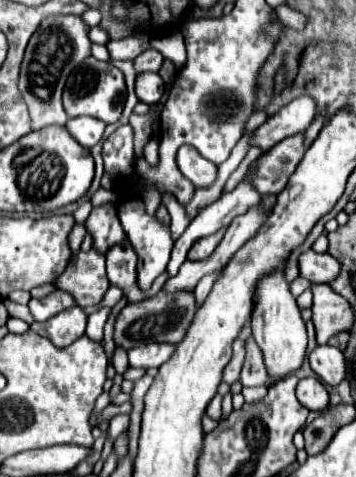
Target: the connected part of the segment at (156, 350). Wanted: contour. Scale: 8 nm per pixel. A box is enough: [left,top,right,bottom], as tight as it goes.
[128,343,176,367]

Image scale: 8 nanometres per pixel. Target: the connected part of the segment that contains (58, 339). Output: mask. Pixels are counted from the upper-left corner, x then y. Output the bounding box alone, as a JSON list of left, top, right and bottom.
[30,305,86,347]

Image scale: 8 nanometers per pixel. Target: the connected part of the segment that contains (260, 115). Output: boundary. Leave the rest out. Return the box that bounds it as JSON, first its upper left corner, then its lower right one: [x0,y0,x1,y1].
[244,111,267,133]

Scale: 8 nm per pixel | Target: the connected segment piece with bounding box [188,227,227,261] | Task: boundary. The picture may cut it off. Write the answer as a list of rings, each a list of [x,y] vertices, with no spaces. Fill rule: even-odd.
[[[224,227],[224,229],[220,229],[218,233],[214,233],[214,235],[210,235],[210,237],[202,237],[202,239],[198,239],[198,241],[192,245],[192,249],[190,249],[190,253],[188,253],[188,259],[192,259],[192,261],[208,259],[210,253],[218,247],[220,239],[224,237],[226,229],[227,227]]]

